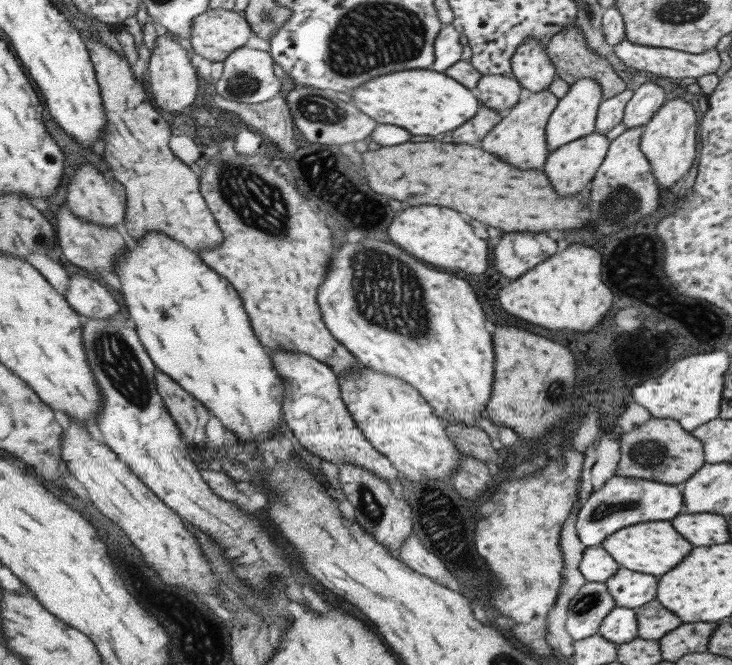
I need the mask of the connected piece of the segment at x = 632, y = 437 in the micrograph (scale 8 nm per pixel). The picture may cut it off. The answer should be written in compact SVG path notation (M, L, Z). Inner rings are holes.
M650 416L643 424L626 434L616 433L616 437L619 443L618 449L621 450L621 458L617 461L615 476L657 480L663 484L679 484L687 480L705 463L701 442L691 436L677 420L657 419ZM653 448L655 448L655 454L653 454Z

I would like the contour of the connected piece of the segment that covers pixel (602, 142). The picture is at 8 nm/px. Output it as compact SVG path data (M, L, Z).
M593 131L585 136L581 136L567 144L563 144L553 150L549 150L543 163L543 172L549 176L553 188L559 194L571 194L571 192L580 192L587 182L589 182L596 173L607 152L609 142L604 134Z

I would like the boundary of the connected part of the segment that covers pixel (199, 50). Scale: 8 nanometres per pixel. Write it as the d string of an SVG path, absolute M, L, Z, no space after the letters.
M208 8L191 21L190 44L195 54L212 62L223 61L229 52L245 44L250 28L242 12L223 8Z

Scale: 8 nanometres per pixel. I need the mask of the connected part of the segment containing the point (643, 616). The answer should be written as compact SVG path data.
M655 600L635 607L634 614L637 622L637 637L643 640L657 640L681 624L677 616L661 608L661 604L657 604Z

